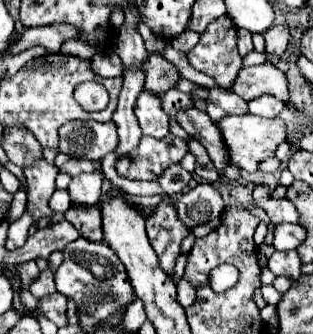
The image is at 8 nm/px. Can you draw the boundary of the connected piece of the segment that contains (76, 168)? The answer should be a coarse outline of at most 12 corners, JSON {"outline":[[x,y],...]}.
{"outline":[[69,159],[61,173],[71,177],[101,169],[99,163],[87,163],[87,159]]}

